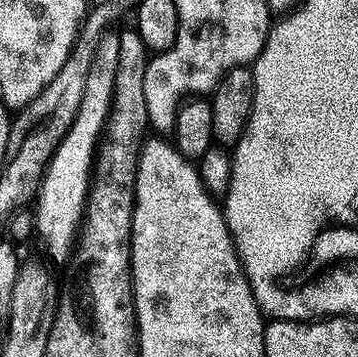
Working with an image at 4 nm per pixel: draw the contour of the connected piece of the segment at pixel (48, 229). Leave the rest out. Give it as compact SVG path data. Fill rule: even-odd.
M107 32L98 41L96 52L92 56L92 68L88 68L88 80L84 80L84 97L80 100L80 112L76 112L76 120L72 120L72 128L64 136L64 140L51 156L50 163L46 166L46 174L42 178L42 187L38 189L36 199L36 230L46 238L51 238L58 246L69 247L75 241L81 227L82 219L86 212L86 195L90 192L94 159L98 143L105 131L106 121L110 115L110 105L114 95L114 81L116 68L120 64L120 40L118 34Z

